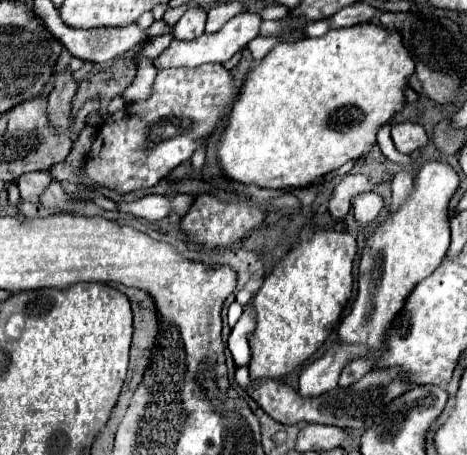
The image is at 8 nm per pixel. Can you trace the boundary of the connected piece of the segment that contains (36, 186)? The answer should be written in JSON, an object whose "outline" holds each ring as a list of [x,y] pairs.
{"outline":[[[27,172],[17,180],[17,186],[21,190],[21,198],[27,202],[39,202],[41,192],[49,184],[49,172]]]}

